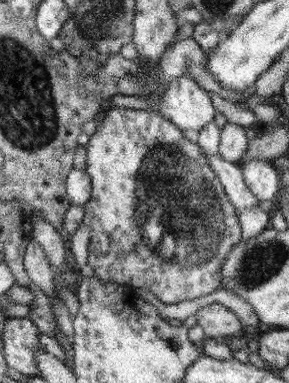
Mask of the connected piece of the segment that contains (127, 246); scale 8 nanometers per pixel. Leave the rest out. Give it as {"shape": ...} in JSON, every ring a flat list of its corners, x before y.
{"shape":[[105,108,104,117,97,121,97,133,93,134,87,149,86,172,91,178,91,198,84,204,85,216,83,226,89,228,88,264,94,269,94,274,101,280,115,284,129,285,136,291,140,289,153,292,165,304,177,304,183,300,195,300,206,294,221,289,221,266,227,260,227,254,242,242,242,231,239,217,233,203,228,199,221,181,214,174,202,148,194,140,181,131,171,120,164,118,158,111,131,110,131,108]]}

